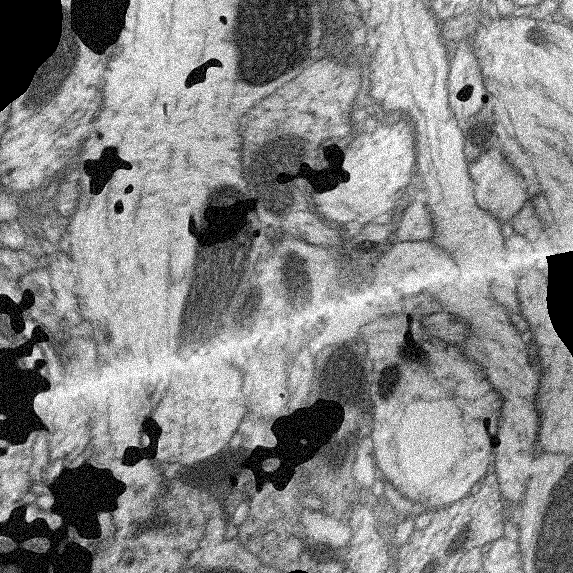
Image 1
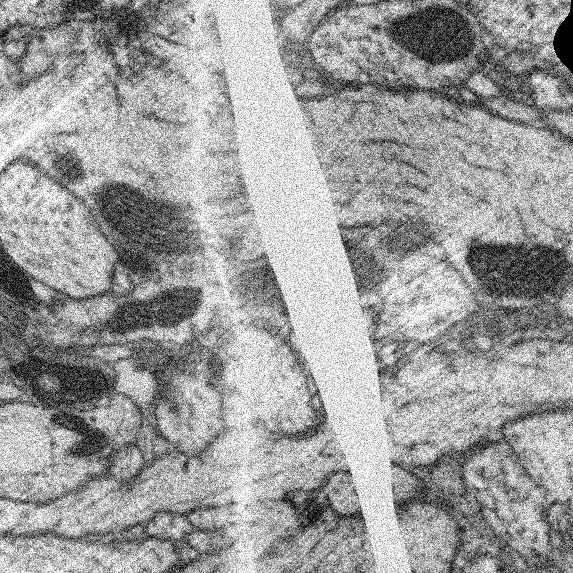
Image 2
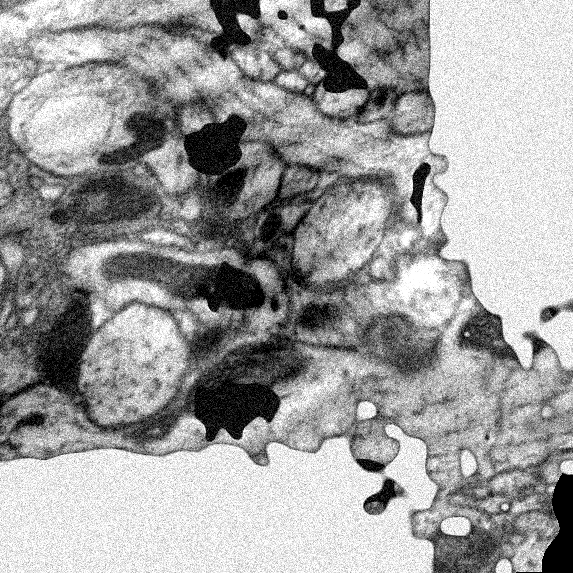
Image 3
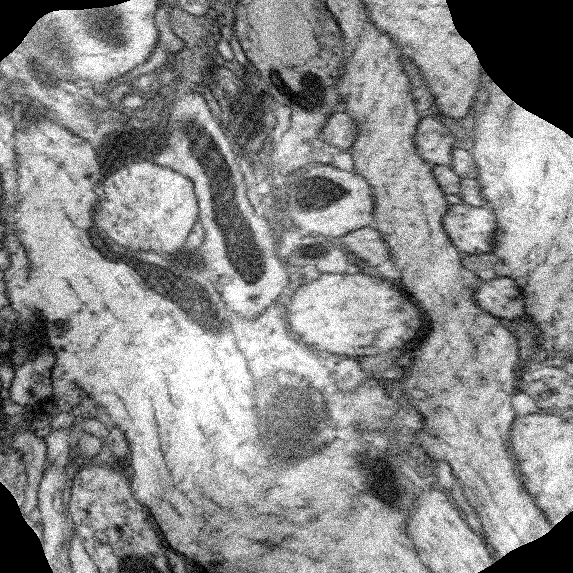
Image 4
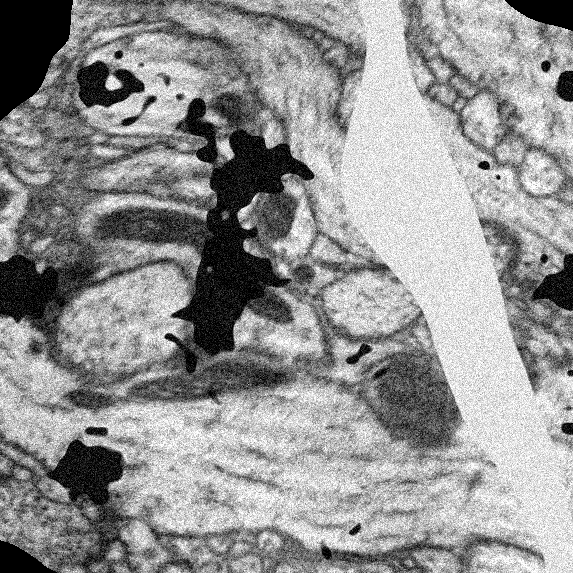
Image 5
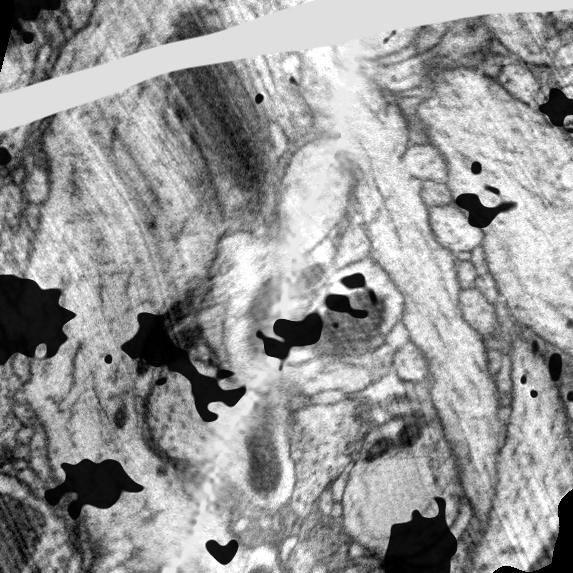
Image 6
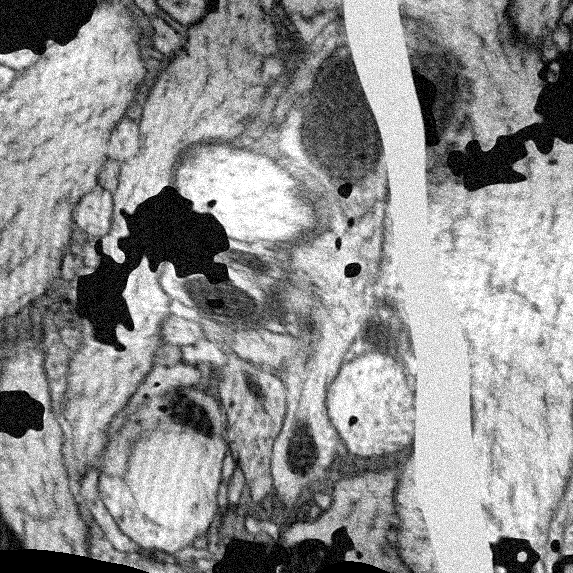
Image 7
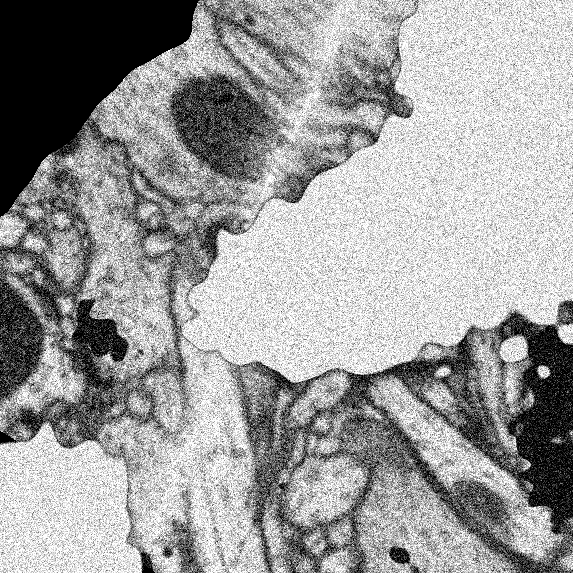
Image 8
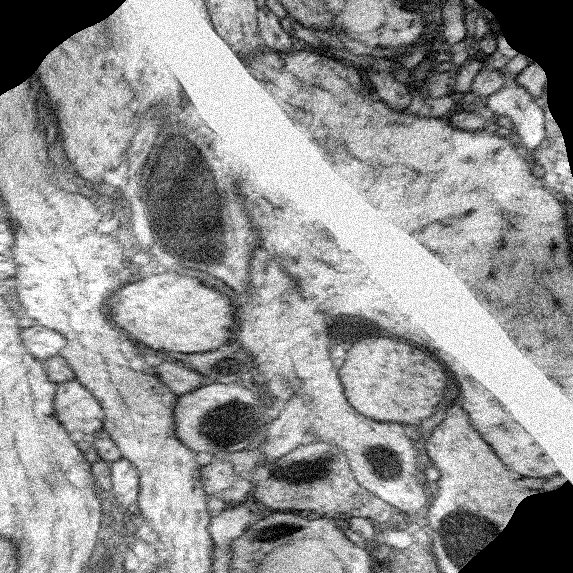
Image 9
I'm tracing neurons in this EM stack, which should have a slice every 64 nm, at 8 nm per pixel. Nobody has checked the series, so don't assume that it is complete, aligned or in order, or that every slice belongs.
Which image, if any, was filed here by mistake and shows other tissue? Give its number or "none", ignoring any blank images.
8

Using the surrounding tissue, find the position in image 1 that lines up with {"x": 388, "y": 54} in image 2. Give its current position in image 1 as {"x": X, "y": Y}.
{"x": 61, "y": 101}

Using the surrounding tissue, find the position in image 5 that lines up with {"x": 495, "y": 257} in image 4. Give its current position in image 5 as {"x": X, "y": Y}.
{"x": 520, "y": 129}

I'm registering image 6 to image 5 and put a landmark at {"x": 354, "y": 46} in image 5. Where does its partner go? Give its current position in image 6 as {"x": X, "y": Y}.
{"x": 514, "y": 349}

